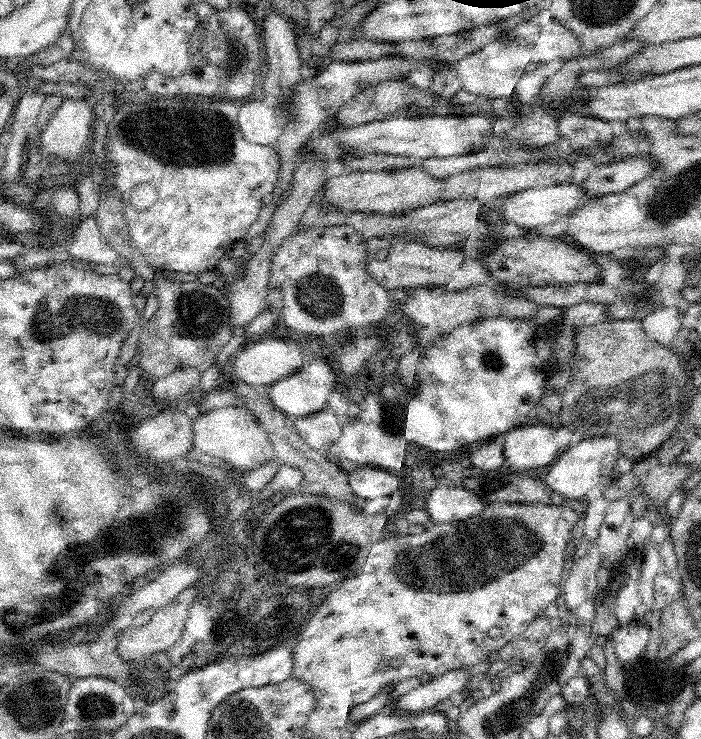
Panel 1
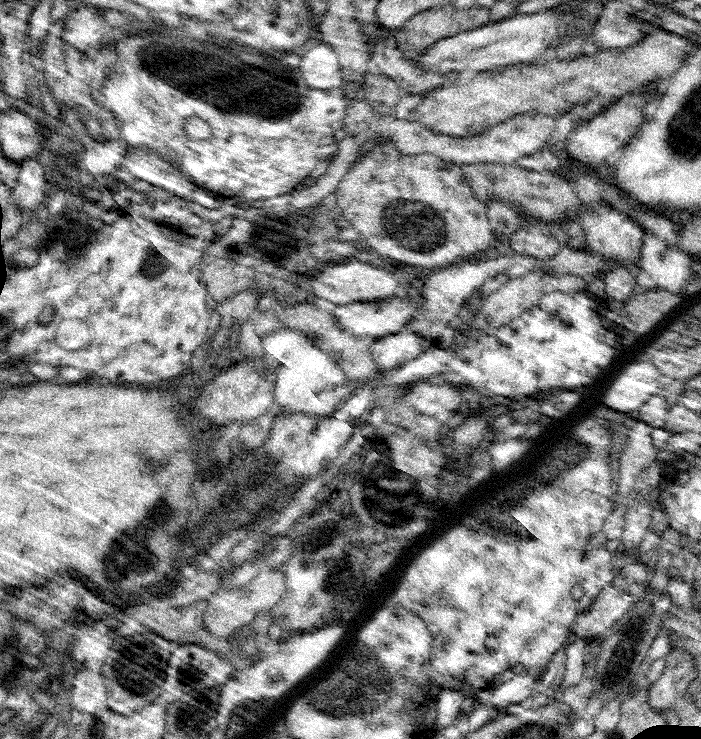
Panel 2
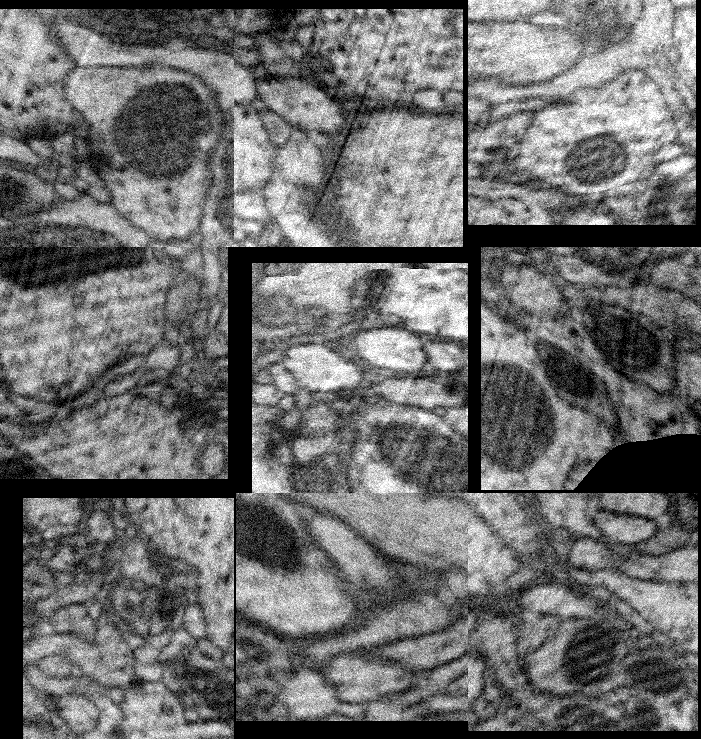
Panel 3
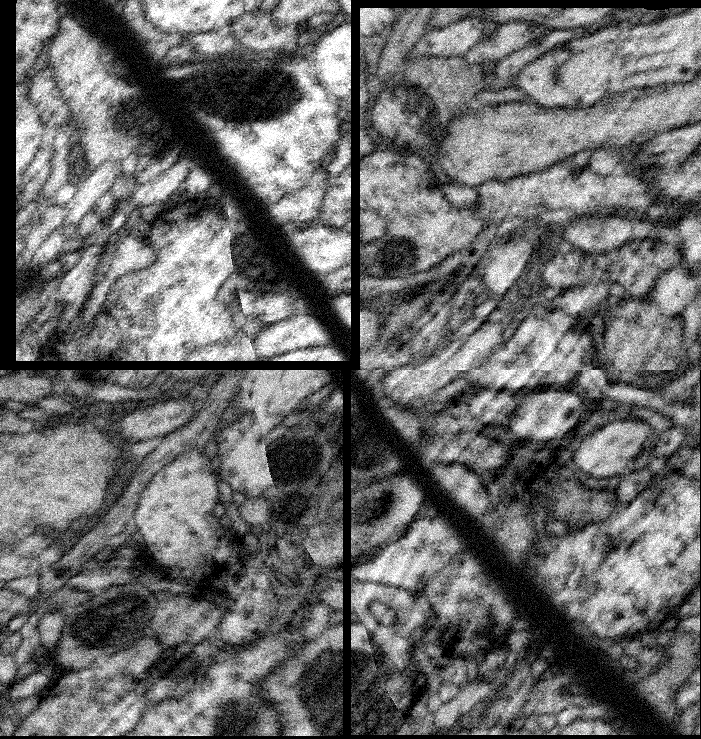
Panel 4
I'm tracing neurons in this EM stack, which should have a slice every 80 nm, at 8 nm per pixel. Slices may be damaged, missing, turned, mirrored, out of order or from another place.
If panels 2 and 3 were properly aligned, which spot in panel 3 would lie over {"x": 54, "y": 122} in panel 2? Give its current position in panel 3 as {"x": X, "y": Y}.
{"x": 204, "y": 333}

